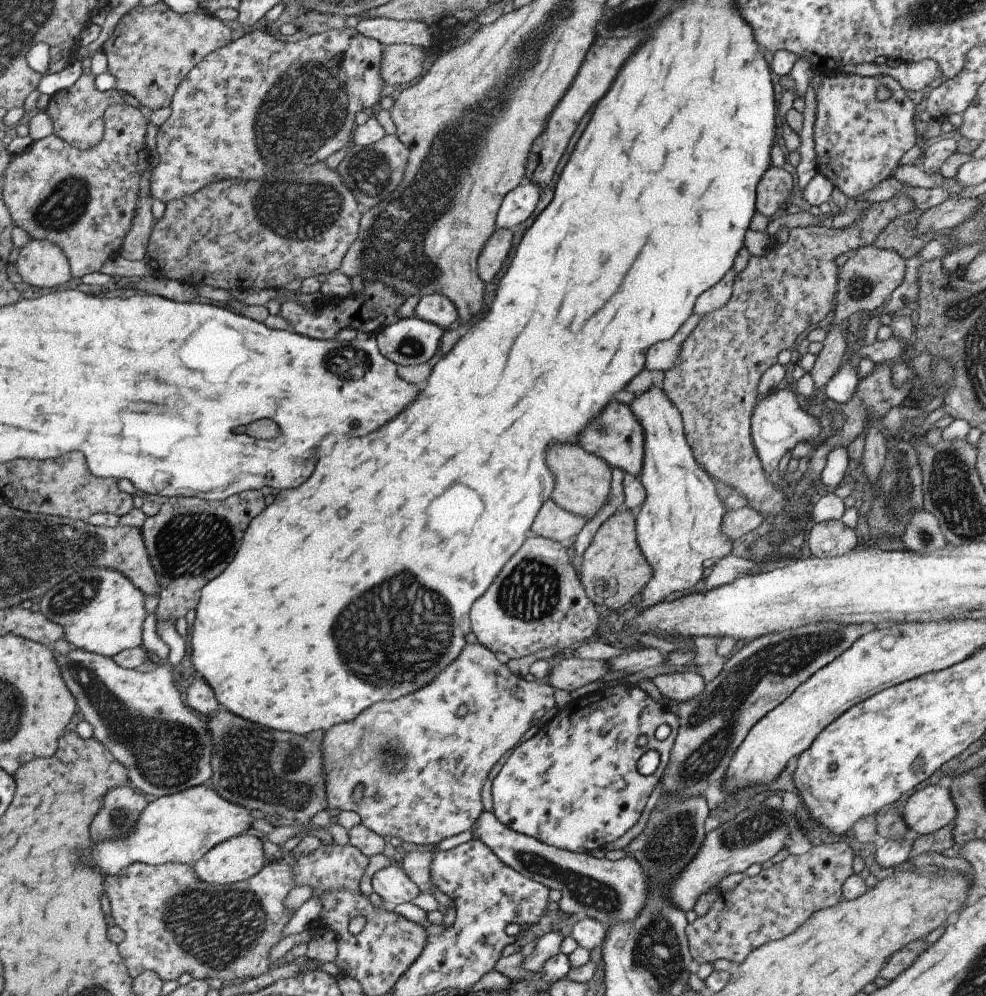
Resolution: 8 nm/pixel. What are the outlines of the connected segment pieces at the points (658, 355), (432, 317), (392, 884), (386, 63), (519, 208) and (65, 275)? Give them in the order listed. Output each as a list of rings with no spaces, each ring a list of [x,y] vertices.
[[[692,312],[682,322],[677,332],[671,335],[671,338],[665,340],[665,342],[657,342],[655,346],[649,346],[649,348],[647,348],[647,354],[645,354],[645,368],[656,373],[670,369],[677,362],[681,342],[683,342],[691,330],[695,328],[699,319],[700,316]]]
[[[439,293],[423,295],[414,306],[413,316],[437,325],[443,330],[455,326],[458,314],[454,304]]]
[[[391,865],[375,872],[371,884],[372,892],[381,898],[384,905],[411,903],[419,893],[418,886],[401,869]]]
[[[403,43],[384,45],[378,73],[388,91],[419,76],[422,52],[421,47]]]
[[[527,182],[519,183],[513,190],[505,194],[505,198],[499,205],[495,218],[494,228],[513,228],[517,224],[521,224],[535,208],[537,204],[537,188],[527,184]]]
[[[31,239],[18,252],[16,268],[23,282],[37,288],[54,288],[71,277],[62,250],[49,241]]]

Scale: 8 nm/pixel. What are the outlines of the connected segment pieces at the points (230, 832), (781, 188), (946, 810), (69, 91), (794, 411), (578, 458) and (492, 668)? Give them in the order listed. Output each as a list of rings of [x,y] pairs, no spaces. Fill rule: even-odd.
[[[208,784],[187,787],[175,794],[148,799],[136,820],[134,829],[123,839],[104,839],[92,844],[93,864],[114,877],[135,863],[161,865],[187,863],[192,865],[221,841],[244,834],[252,821],[249,811],[212,791]]]
[[[769,165],[755,192],[756,211],[768,220],[774,218],[778,210],[787,203],[793,185],[790,169]]]
[[[928,785],[911,794],[902,806],[902,819],[913,835],[923,836],[950,824],[955,807],[948,788]]]
[[[80,74],[71,86],[55,92],[48,98],[46,113],[51,119],[52,134],[77,150],[94,147],[102,138],[104,110],[111,105],[123,103],[123,96],[117,89],[99,91],[93,83],[96,76]]]
[[[778,388],[766,394],[754,406],[750,416],[750,437],[753,448],[757,453],[757,458],[762,466],[762,471],[769,475],[777,468],[779,458],[785,454],[786,450],[792,449],[797,442],[812,440],[812,446],[820,446],[824,440],[815,443],[814,438],[821,436],[822,429],[818,418],[817,421],[807,415],[797,404],[794,396],[788,388]]]
[[[579,445],[551,446],[547,450],[547,470],[554,478],[549,498],[560,509],[590,519],[603,506],[609,492],[610,467],[601,458],[586,453]]]
[[[477,641],[473,643],[467,643],[466,645],[463,645],[463,648],[459,651],[459,654],[457,657],[454,658],[453,661],[451,661],[443,670],[440,670],[438,672],[438,675],[432,680],[429,681],[427,684],[424,684],[422,687],[419,687],[417,690],[414,690],[413,692],[410,692],[409,694],[400,696],[399,698],[393,699],[393,700],[383,700],[383,702],[375,702],[375,704],[371,704],[367,710],[363,710],[355,720],[351,720],[351,722],[343,722],[343,724],[335,724],[335,726],[331,726],[331,728],[327,728],[325,732],[322,734],[322,739],[320,742],[320,755],[322,760],[322,773],[324,774],[324,792],[326,793],[326,808],[331,810],[353,810],[355,811],[360,818],[360,824],[365,826],[365,828],[368,828],[371,830],[371,832],[374,832],[375,834],[378,834],[379,836],[382,836],[385,839],[390,838],[393,836],[393,838],[400,838],[401,842],[411,842],[411,844],[415,844],[415,846],[425,846],[425,844],[432,844],[435,846],[437,843],[441,842],[444,838],[469,831],[469,828],[472,827],[472,824],[475,822],[475,819],[479,816],[479,813],[482,810],[483,806],[481,805],[481,797],[480,797],[480,788],[483,782],[485,782],[485,779],[487,778],[487,773],[489,770],[491,770],[491,767],[507,750],[513,749],[515,745],[517,745],[521,740],[521,735],[524,732],[527,732],[528,728],[531,728],[531,726],[535,726],[537,724],[537,721],[547,710],[554,707],[553,702],[553,692],[554,690],[544,682],[544,680],[534,680],[534,681],[527,681],[524,680],[521,675],[516,675],[509,668],[501,664],[501,662],[497,661],[497,658],[493,655],[493,653],[488,649],[485,648],[482,644],[479,644]],[[464,704],[467,707],[467,713],[463,717],[457,717],[455,716],[456,708],[460,705]]]

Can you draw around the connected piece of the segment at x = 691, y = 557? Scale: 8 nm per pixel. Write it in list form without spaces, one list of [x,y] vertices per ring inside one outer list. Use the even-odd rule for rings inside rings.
[[[657,381],[641,394],[634,395],[627,406],[639,423],[643,436],[642,468],[637,478],[644,488],[645,498],[634,512],[636,543],[652,570],[649,582],[640,590],[642,598],[634,606],[638,613],[648,606],[658,604],[659,601],[675,599],[695,590],[697,582],[699,583],[706,574],[701,567],[703,560],[706,558],[718,560],[729,554],[732,541],[725,540],[719,530],[721,516],[725,510],[716,495],[715,485],[693,458],[684,437],[679,411],[665,396]]]

